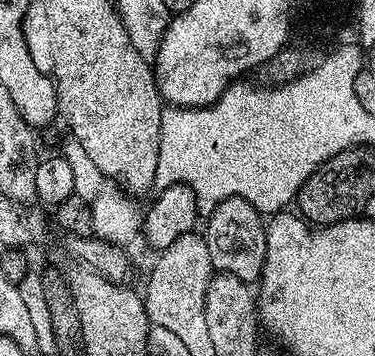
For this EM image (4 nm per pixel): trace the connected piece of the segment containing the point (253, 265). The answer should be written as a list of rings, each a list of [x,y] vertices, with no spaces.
[[[229,197],[208,214],[207,221],[210,222],[207,223],[206,229],[204,228],[204,236],[208,243],[208,255],[212,255],[215,270],[234,275],[247,283],[257,282],[261,278],[266,258],[267,222],[263,214],[246,199]]]

